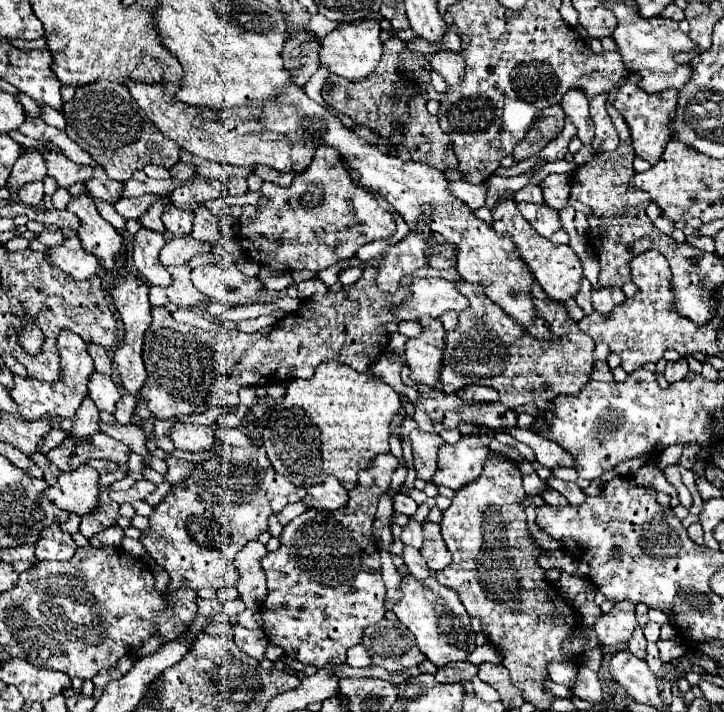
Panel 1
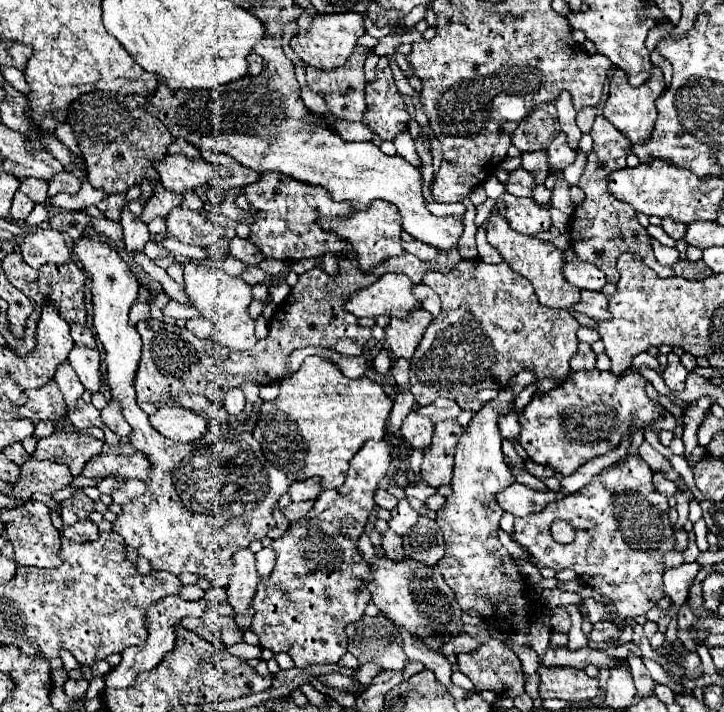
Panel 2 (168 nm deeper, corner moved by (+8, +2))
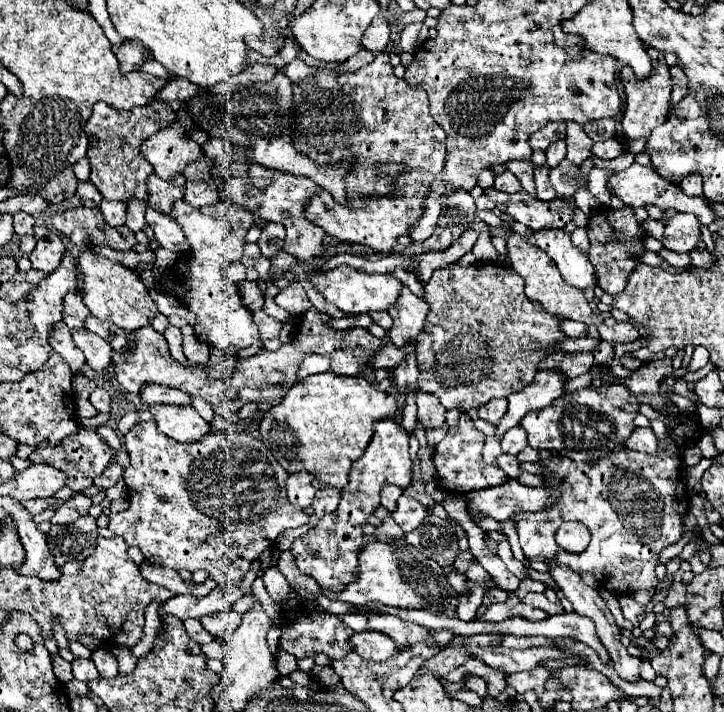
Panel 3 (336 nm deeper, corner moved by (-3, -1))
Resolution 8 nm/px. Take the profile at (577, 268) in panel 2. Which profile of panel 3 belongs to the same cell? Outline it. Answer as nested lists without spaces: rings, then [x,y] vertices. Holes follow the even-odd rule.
[[[545,229],[537,231],[527,239],[531,245],[541,247],[547,251],[547,255],[557,263],[561,277],[579,289],[595,287],[597,285],[597,275],[595,267],[591,267],[591,261],[585,253],[575,249],[571,243],[569,235],[563,229]]]

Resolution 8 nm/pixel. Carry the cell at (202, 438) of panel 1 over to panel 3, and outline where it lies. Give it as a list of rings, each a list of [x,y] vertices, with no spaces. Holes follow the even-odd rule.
[[[151,405],[149,411],[155,417],[157,429],[175,441],[195,443],[211,433],[211,425],[193,407]]]

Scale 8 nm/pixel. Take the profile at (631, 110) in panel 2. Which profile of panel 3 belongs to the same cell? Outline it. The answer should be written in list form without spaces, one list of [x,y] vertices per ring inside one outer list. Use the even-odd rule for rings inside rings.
[[[649,49],[649,53],[651,53],[651,59],[653,59],[653,71],[651,71],[649,79],[639,81],[631,69],[627,69],[627,67],[621,69],[621,79],[623,79],[623,87],[625,87],[625,113],[623,113],[621,125],[623,125],[623,133],[629,139],[641,139],[641,137],[651,135],[651,131],[657,125],[665,123],[669,107],[671,107],[669,97],[671,97],[673,81],[671,81],[671,75],[669,75],[669,67],[663,61],[661,53],[657,53],[655,49]]]

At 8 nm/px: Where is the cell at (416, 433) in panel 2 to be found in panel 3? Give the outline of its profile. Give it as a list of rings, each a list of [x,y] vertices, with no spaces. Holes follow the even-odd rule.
[[[417,393],[417,421],[421,423],[421,427],[427,429],[437,429],[437,427],[445,427],[445,407],[439,403],[439,399],[435,395]]]

